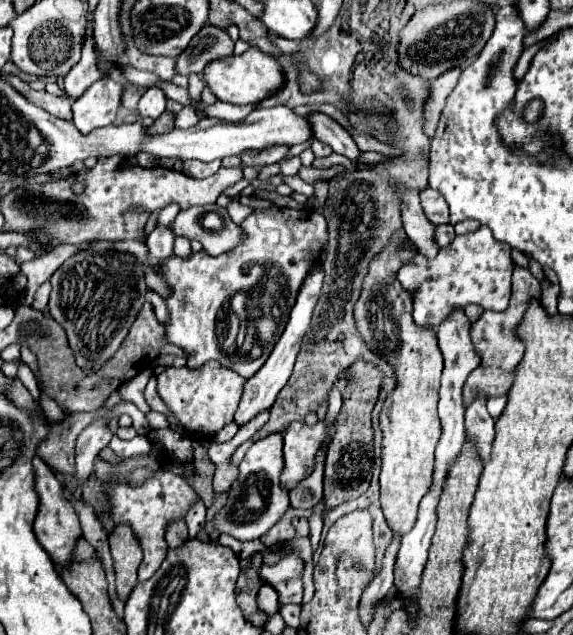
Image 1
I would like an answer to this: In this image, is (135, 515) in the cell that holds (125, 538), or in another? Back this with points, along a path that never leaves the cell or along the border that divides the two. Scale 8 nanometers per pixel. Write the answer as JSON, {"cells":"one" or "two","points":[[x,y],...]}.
{"cells":"two","points":[[115,525],[119,523],[130,524],[132,530],[135,531],[136,536],[139,538],[140,546],[143,550],[143,560],[138,568],[139,581]]}

